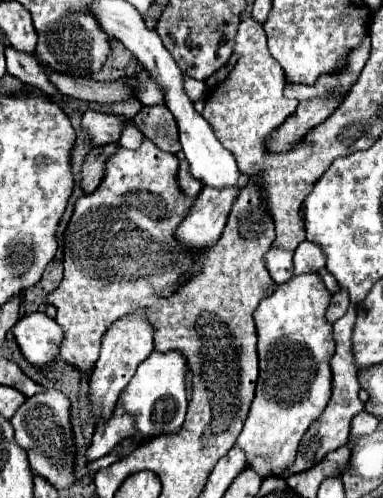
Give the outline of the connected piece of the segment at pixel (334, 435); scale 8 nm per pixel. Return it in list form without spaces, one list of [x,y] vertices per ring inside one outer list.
[[[352,304],[348,308],[348,312],[344,314],[344,318],[340,318],[336,324],[334,324],[334,338],[336,338],[336,354],[330,362],[332,366],[332,382],[334,382],[334,388],[332,388],[332,398],[326,406],[326,410],[320,414],[320,418],[308,428],[308,432],[304,434],[300,446],[298,446],[298,452],[296,452],[296,458],[294,458],[294,464],[288,466],[280,478],[288,478],[292,474],[298,474],[298,472],[304,472],[308,468],[312,468],[314,464],[318,464],[328,452],[344,446],[350,438],[350,422],[354,418],[354,414],[362,412],[364,410],[364,402],[358,398],[358,392],[360,392],[360,384],[358,384],[358,368],[356,364],[352,362],[352,330],[354,330],[354,324],[356,324],[356,306]]]

